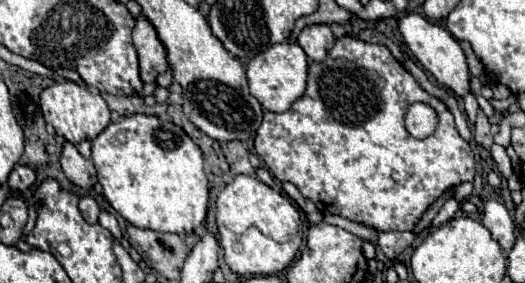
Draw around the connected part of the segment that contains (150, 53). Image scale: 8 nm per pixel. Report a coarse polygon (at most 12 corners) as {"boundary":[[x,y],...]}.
{"boundary":[[145,16],[133,44],[143,82],[169,70],[167,50]]}

